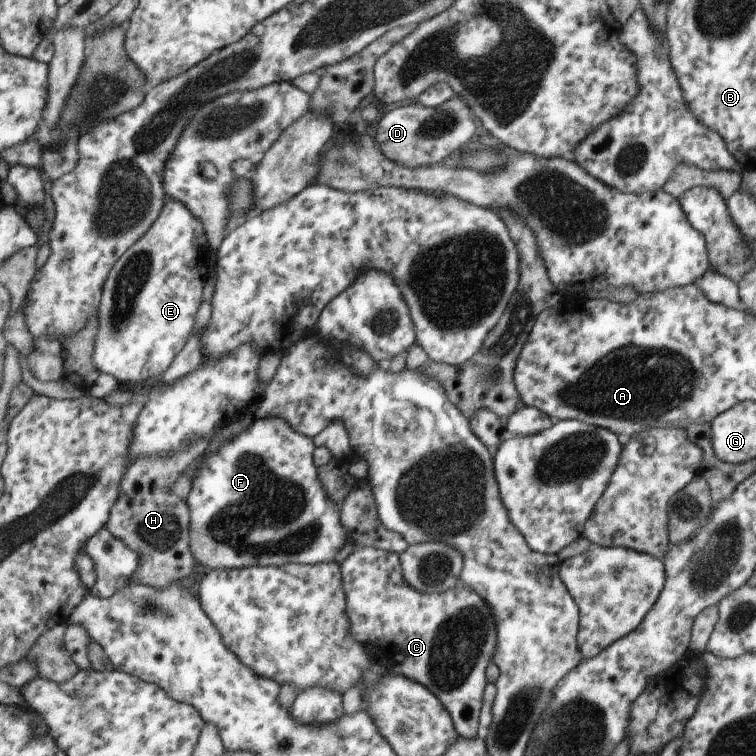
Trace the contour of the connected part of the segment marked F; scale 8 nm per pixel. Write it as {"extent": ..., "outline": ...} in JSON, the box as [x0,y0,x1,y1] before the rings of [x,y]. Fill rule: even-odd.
{"extent":[185,417,348,570],"outline":[[[278,417],[253,418],[248,428],[236,434],[228,442],[224,442],[215,452],[204,457],[200,464],[198,464],[196,473],[191,478],[192,489],[185,500],[189,512],[190,548],[197,562],[213,570],[224,570],[241,569],[254,565],[269,567],[288,563],[327,563],[334,560],[336,552],[348,542],[348,538],[341,525],[340,506],[326,494],[325,488],[321,485],[321,481],[318,478],[318,466],[314,464],[312,457],[315,447],[313,437],[307,437],[296,432],[284,419]]]}

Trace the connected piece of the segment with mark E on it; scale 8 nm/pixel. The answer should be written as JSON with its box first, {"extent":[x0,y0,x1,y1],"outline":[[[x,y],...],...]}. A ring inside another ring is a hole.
{"extent":[93,199,213,386],"outline":[[[166,199],[154,224],[118,260],[105,280],[99,313],[99,329],[95,336],[93,365],[100,372],[112,374],[117,382],[136,386],[148,379],[162,378],[173,358],[184,348],[193,334],[196,311],[201,305],[202,289],[210,275],[213,250],[203,224],[179,200]]]}

